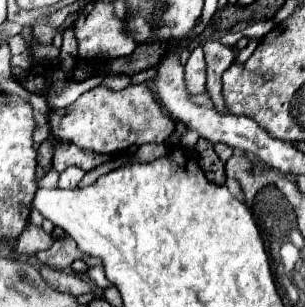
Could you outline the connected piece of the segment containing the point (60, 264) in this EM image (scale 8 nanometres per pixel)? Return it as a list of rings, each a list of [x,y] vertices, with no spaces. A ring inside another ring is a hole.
[[[71,237],[57,239],[57,241],[51,245],[51,249],[39,253],[37,259],[39,259],[43,265],[49,265],[49,267],[53,267],[53,269],[67,269],[75,259],[85,261],[89,267],[99,265],[97,259],[91,259],[91,257],[83,255],[83,253],[79,251],[77,243],[75,243]]]

